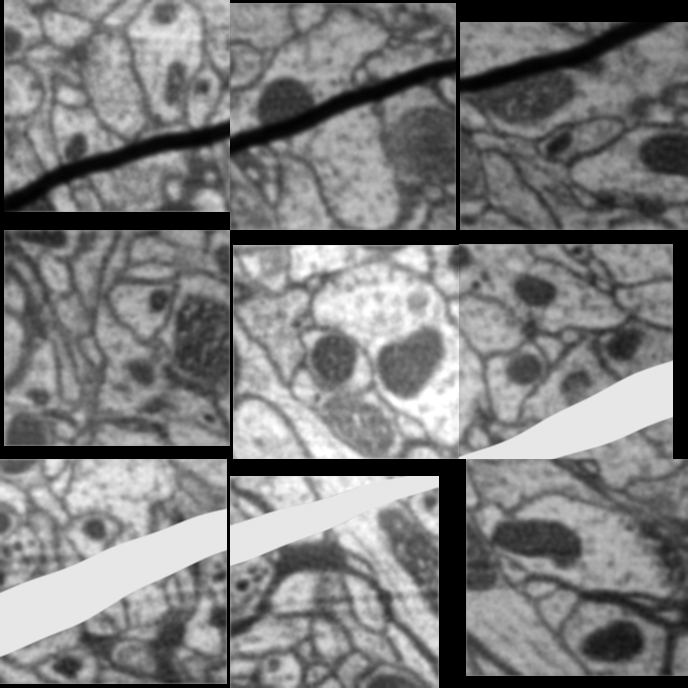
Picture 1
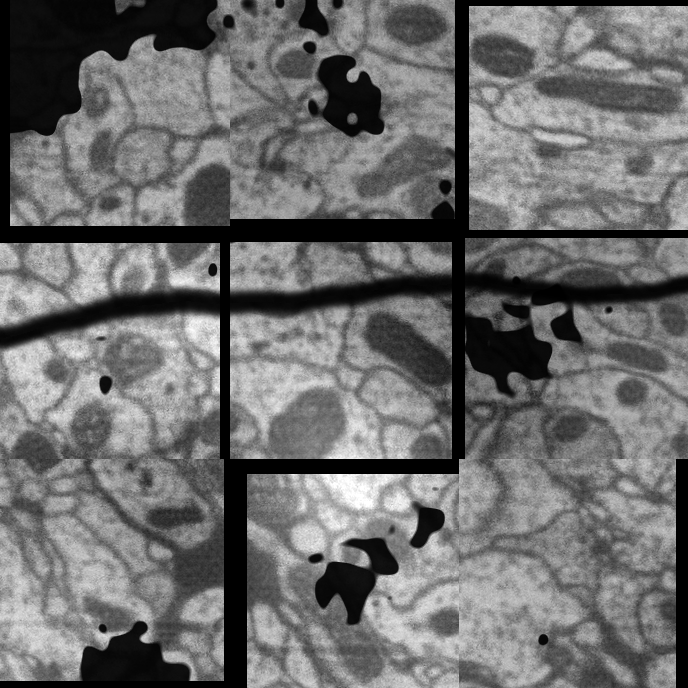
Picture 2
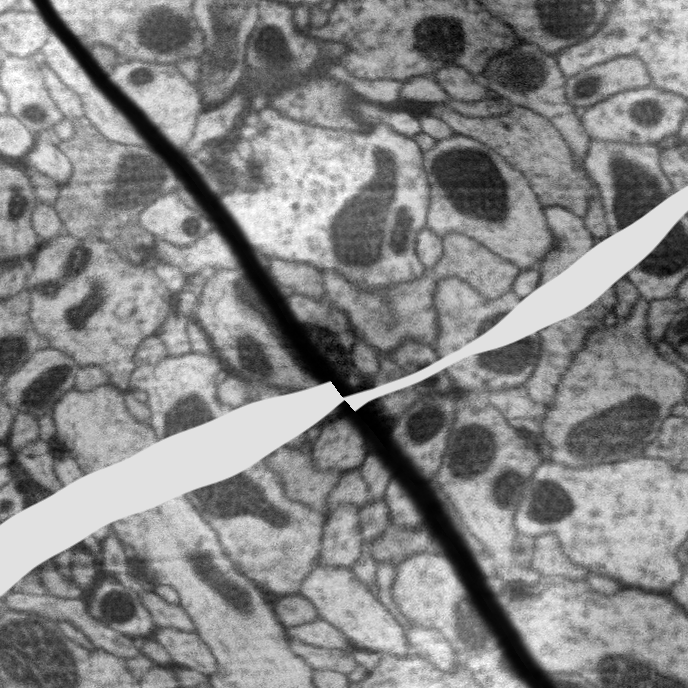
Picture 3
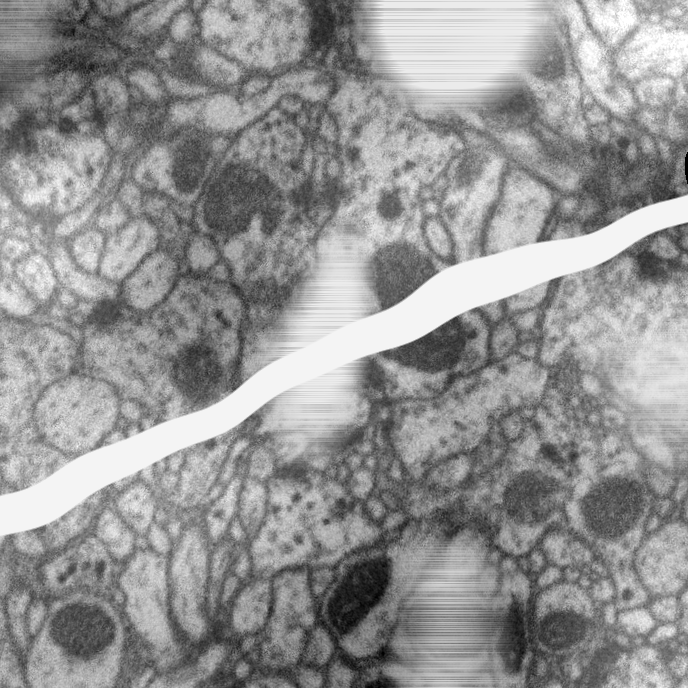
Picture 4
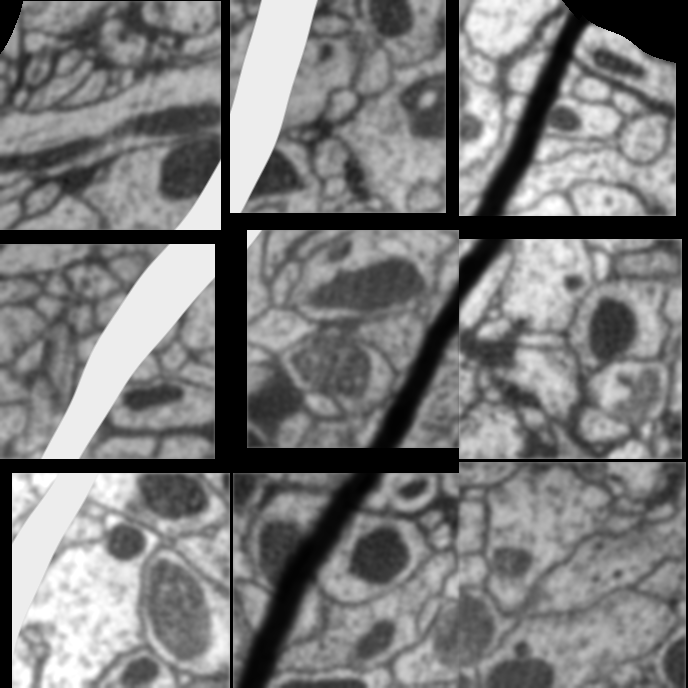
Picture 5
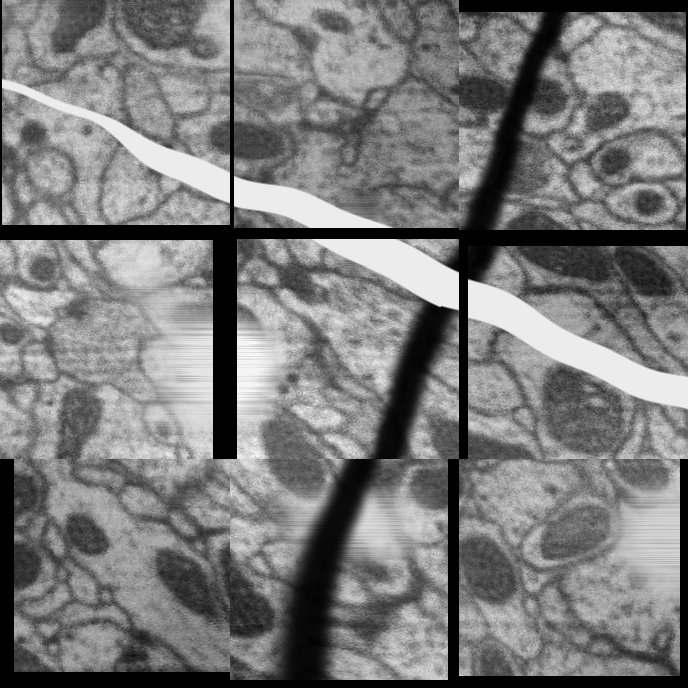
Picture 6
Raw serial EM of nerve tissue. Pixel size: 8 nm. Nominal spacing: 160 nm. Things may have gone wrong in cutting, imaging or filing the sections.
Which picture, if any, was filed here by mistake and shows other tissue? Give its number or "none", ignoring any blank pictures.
4

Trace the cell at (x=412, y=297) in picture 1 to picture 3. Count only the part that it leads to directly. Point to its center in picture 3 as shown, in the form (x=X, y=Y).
(x=386, y=318)

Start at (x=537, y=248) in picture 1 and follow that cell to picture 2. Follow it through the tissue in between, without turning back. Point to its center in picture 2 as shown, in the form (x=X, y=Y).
(x=485, y=310)

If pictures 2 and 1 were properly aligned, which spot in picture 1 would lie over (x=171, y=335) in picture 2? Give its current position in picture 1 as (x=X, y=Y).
(x=277, y=268)

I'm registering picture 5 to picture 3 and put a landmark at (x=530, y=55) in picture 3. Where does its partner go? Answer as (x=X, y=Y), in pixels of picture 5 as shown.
(x=476, y=642)

